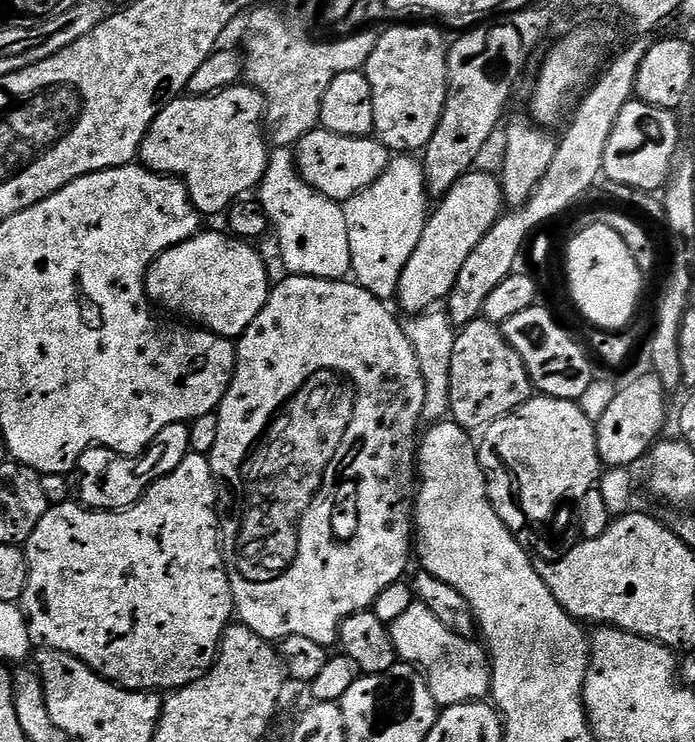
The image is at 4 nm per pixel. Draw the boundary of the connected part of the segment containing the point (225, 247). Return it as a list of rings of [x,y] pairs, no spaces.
[[[224,230],[204,231],[163,252],[148,268],[144,287],[153,305],[161,304],[216,336],[239,338],[266,306],[268,268],[249,241]]]

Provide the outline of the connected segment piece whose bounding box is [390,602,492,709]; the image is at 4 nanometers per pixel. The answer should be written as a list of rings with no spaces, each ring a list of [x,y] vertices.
[[[413,603],[390,626],[397,657],[424,673],[430,694],[441,709],[471,700],[483,701],[492,691],[492,666],[487,651],[475,639],[454,634],[426,606]]]

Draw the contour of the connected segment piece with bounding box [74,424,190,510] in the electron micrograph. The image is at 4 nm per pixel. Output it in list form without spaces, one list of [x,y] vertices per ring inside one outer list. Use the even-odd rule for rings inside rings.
[[[171,424],[159,432],[139,456],[124,456],[109,448],[93,446],[80,455],[74,469],[74,496],[89,510],[123,510],[140,501],[155,480],[162,479],[180,465],[190,451],[188,424]]]

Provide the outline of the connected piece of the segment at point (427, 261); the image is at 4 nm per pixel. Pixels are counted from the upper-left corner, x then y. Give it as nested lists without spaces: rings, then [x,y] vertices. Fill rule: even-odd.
[[[479,170],[467,172],[458,178],[437,204],[440,205],[431,209],[421,241],[406,262],[398,282],[395,299],[400,300],[408,314],[425,313],[435,309],[439,300],[440,303],[447,301],[466,258],[506,208],[499,179]]]

